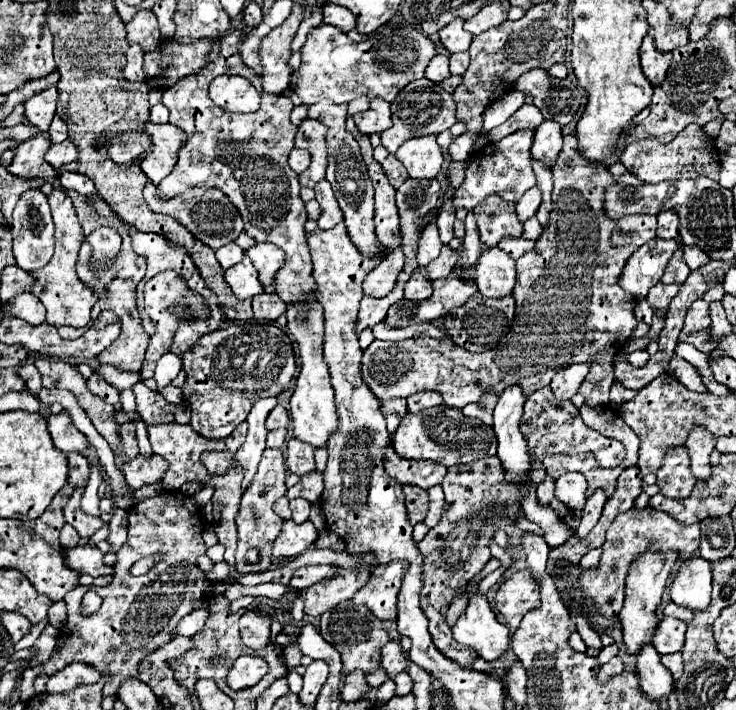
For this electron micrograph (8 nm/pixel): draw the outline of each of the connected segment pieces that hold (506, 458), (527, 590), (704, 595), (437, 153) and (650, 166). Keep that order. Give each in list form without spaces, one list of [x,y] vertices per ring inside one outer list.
[[[506,386],[498,396],[494,408],[494,432],[498,438],[496,456],[502,460],[508,482],[526,482],[530,470],[530,454],[526,450],[526,440],[518,430],[526,394],[520,386]]]
[[[528,570],[512,574],[500,584],[494,602],[506,624],[518,628],[524,614],[540,604],[536,578]]]
[[[694,556],[682,562],[672,588],[670,598],[674,604],[690,608],[692,612],[706,610],[712,590],[712,570],[704,558]]]
[[[436,136],[410,138],[398,148],[396,158],[406,166],[408,176],[418,178],[418,180],[436,178],[444,162],[442,150],[436,144]]]
[[[696,124],[686,126],[672,142],[662,144],[656,142],[656,138],[642,138],[638,142],[632,142],[624,148],[620,154],[620,162],[636,174],[642,182],[658,184],[664,180],[676,180],[676,178],[696,178],[696,176],[708,176],[712,180],[718,180],[718,154],[714,150],[712,138]]]

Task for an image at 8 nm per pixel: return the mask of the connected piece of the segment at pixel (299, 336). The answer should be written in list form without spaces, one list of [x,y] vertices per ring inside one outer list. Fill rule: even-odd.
[[[312,298],[310,302],[292,302],[286,306],[286,316],[288,316],[288,332],[298,342],[300,360],[302,360],[296,388],[290,398],[292,434],[312,446],[324,446],[328,442],[328,436],[336,430],[338,422],[336,422],[336,406],[334,406],[334,390],[330,384],[330,372],[322,352],[322,340],[324,340],[322,304]]]

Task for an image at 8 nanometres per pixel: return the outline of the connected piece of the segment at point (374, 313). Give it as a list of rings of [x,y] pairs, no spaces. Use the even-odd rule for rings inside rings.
[[[402,272],[402,274],[398,276],[398,280],[396,280],[394,290],[392,290],[388,296],[384,296],[384,298],[374,298],[374,296],[368,296],[368,294],[362,298],[362,302],[360,302],[360,312],[358,312],[358,326],[356,326],[358,332],[360,332],[362,328],[376,326],[378,322],[382,322],[382,318],[384,318],[386,312],[388,312],[388,308],[404,298],[402,288],[404,288],[408,278],[410,278],[410,276],[408,276],[406,272]]]

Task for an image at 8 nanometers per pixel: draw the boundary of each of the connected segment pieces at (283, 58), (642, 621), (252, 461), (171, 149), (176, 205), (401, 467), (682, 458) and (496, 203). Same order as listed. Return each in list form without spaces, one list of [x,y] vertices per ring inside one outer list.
[[[294,4],[292,14],[284,24],[274,28],[268,36],[262,38],[258,54],[262,62],[262,86],[270,94],[282,94],[290,84],[292,70],[288,68],[290,42],[304,18],[304,6]]]
[[[644,552],[640,554],[640,558],[634,560],[634,564],[630,566],[628,578],[626,578],[626,600],[624,600],[624,608],[620,612],[620,624],[622,624],[622,632],[624,632],[624,644],[626,644],[626,652],[630,656],[636,656],[640,646],[652,644],[652,634],[656,632],[656,626],[660,624],[656,610],[662,602],[662,594],[670,576],[670,570],[676,562],[676,554],[656,554],[656,552]]]
[[[262,398],[260,402],[256,402],[246,418],[248,422],[248,436],[244,446],[238,450],[236,454],[236,462],[244,468],[244,488],[252,482],[254,474],[256,474],[256,466],[260,462],[260,456],[264,452],[264,444],[266,444],[266,428],[264,428],[264,420],[270,414],[270,410],[278,404],[276,398]]]
[[[144,122],[144,132],[152,136],[152,152],[142,160],[140,168],[154,184],[158,184],[172,172],[178,150],[186,142],[186,134],[172,124],[154,122]]]
[[[154,186],[154,206],[148,204],[148,208],[152,212],[160,212],[160,214],[172,216],[174,220],[178,220],[182,226],[186,226],[200,242],[204,242],[212,250],[218,250],[220,246],[234,242],[240,236],[242,226],[244,226],[238,210],[236,210],[236,206],[226,198],[226,194],[222,190],[206,188],[206,186],[190,188],[190,190],[182,192],[180,196],[172,198],[172,200],[166,200],[166,202],[156,198],[156,186]]]
[[[388,448],[384,456],[384,468],[388,476],[398,480],[400,484],[416,484],[424,490],[436,484],[442,484],[442,478],[446,474],[446,468],[438,462],[406,460],[406,458],[400,458],[392,448]]]
[[[684,446],[668,450],[660,470],[656,472],[658,478],[658,488],[666,498],[672,500],[680,500],[680,498],[688,498],[688,494],[694,490],[696,478],[690,472],[690,458]]]
[[[490,194],[472,212],[478,222],[480,240],[486,246],[496,246],[504,236],[522,236],[522,222],[516,220],[516,204],[508,204],[496,194]]]

